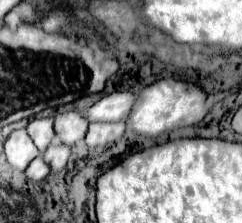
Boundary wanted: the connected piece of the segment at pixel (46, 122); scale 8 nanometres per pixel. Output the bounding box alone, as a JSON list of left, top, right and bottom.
[26,117,56,153]

